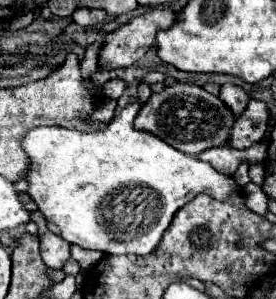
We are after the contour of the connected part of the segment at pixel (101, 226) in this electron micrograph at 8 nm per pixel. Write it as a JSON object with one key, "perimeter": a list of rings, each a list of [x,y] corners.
{"perimeter":[[[128,103],[110,123],[100,131],[78,131],[60,125],[32,129],[24,137],[24,151],[28,153],[32,165],[28,171],[28,193],[38,203],[48,223],[60,229],[60,235],[84,249],[96,249],[108,255],[140,255],[146,257],[156,251],[162,241],[164,231],[172,223],[172,217],[180,207],[192,201],[198,193],[208,193],[218,201],[226,201],[230,195],[238,193],[238,183],[224,173],[214,171],[208,163],[188,157],[178,149],[164,143],[152,133],[134,127],[134,119],[142,103]]]}

